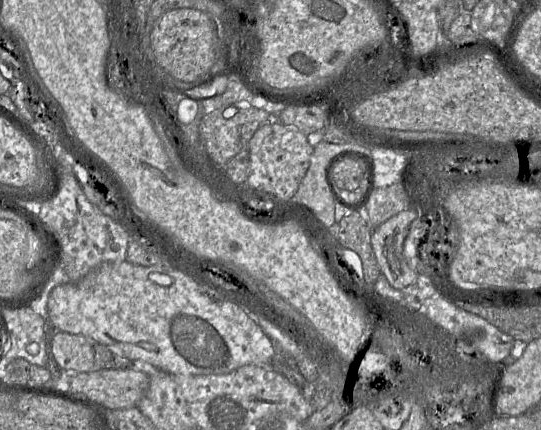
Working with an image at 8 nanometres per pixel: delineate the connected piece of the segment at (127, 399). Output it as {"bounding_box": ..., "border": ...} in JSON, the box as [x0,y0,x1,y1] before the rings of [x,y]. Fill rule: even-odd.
{"bounding_box":[69,364,157,409],"border":[[[133,364],[131,367],[122,369],[101,369],[93,372],[82,372],[69,376],[69,392],[96,401],[108,409],[123,409],[137,407],[142,396],[146,392],[150,376],[157,369],[153,366]]]}

